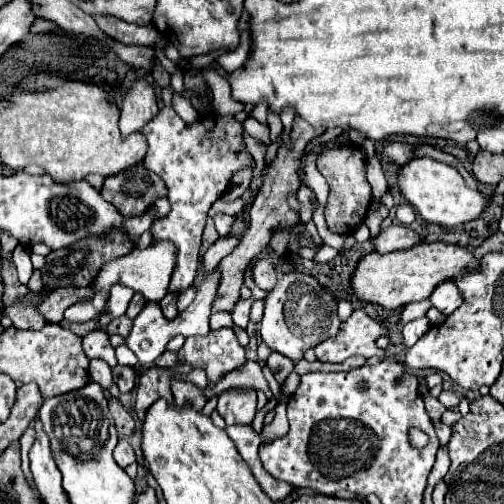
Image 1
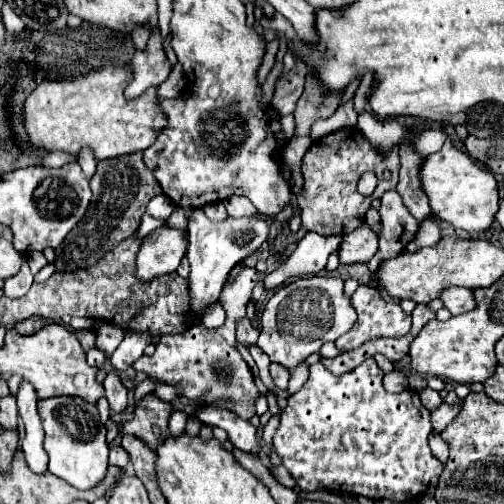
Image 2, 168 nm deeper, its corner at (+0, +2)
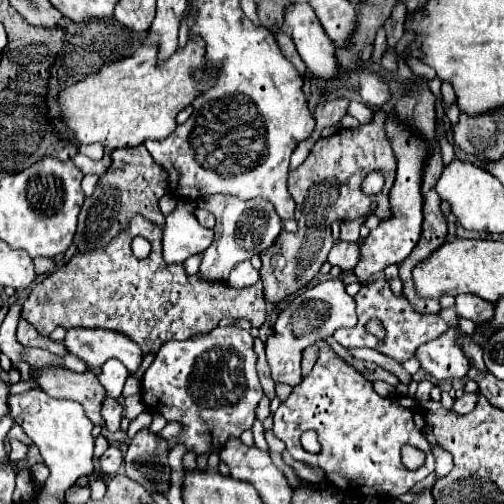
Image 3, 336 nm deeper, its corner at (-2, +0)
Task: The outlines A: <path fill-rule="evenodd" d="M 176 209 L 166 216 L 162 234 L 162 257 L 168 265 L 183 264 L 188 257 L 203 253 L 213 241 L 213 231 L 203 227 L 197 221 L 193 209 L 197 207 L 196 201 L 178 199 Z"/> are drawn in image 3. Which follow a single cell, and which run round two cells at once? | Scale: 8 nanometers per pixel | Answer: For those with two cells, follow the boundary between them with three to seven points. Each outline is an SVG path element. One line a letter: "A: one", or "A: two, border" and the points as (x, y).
A: one

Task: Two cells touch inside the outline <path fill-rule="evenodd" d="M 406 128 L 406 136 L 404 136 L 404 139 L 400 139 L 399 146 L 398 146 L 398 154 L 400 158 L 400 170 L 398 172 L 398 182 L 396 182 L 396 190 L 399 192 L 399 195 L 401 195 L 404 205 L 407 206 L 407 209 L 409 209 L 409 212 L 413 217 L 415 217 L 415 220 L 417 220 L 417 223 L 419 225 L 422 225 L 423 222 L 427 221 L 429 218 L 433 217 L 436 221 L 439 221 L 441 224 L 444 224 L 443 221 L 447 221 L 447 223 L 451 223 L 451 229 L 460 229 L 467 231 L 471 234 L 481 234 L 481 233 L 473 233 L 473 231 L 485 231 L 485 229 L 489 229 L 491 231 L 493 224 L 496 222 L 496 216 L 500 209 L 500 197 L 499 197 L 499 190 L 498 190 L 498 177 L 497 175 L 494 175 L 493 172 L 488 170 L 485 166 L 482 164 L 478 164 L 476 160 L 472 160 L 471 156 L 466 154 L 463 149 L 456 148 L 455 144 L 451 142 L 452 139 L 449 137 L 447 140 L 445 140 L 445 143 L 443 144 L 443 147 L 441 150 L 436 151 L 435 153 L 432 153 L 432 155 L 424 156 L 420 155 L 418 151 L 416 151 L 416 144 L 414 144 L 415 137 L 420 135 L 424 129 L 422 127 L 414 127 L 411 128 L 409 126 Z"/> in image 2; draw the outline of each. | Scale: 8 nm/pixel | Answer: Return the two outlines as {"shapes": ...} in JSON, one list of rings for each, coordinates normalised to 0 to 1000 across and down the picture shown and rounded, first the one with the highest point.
{"shapes":[[[[837,252],[806,254],[806,270],[794,276],[790,306],[794,313],[794,337],[786,377],[796,387],[802,407],[831,446],[857,431],[857,415],[851,393],[835,361],[833,337],[845,310],[825,300],[823,272],[833,268]]],[[[891,272],[887,278],[883,278],[883,284],[879,286],[879,292],[875,298],[865,300],[863,304],[857,304],[857,308],[845,310],[845,315],[835,331],[833,337],[833,351],[835,361],[839,365],[839,375],[843,377],[843,383],[847,383],[847,389],[851,393],[851,407],[857,415],[857,431],[865,438],[871,438],[875,444],[881,444],[879,438],[887,438],[887,442],[895,442],[895,454],[913,454],[927,458],[935,464],[954,464],[954,462],[938,462],[938,458],[962,458],[962,454],[970,454],[974,458],[978,444],[984,440],[984,429],[992,415],[992,391],[990,391],[990,377],[988,377],[988,351],[986,347],[980,347],[978,341],[968,337],[962,329],[956,325],[948,325],[944,317],[937,317],[935,310],[925,306],[919,296],[905,294],[903,286],[895,282],[897,276]]]]}

